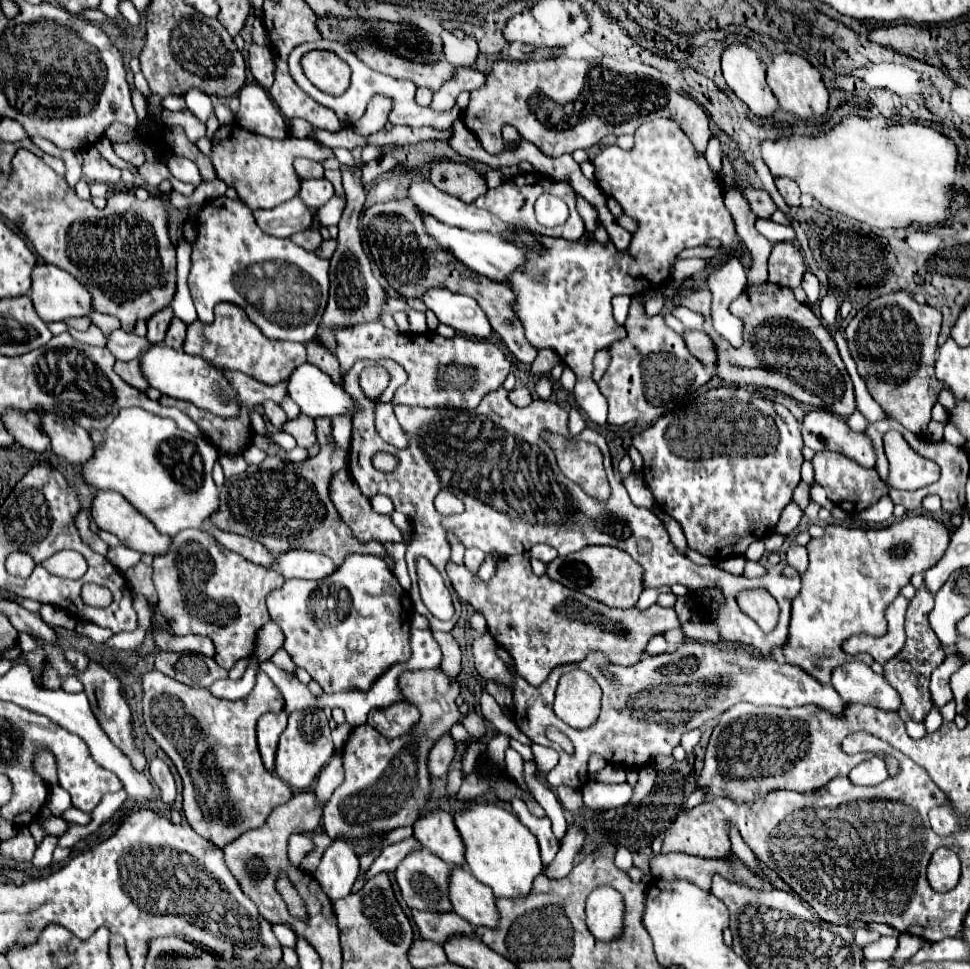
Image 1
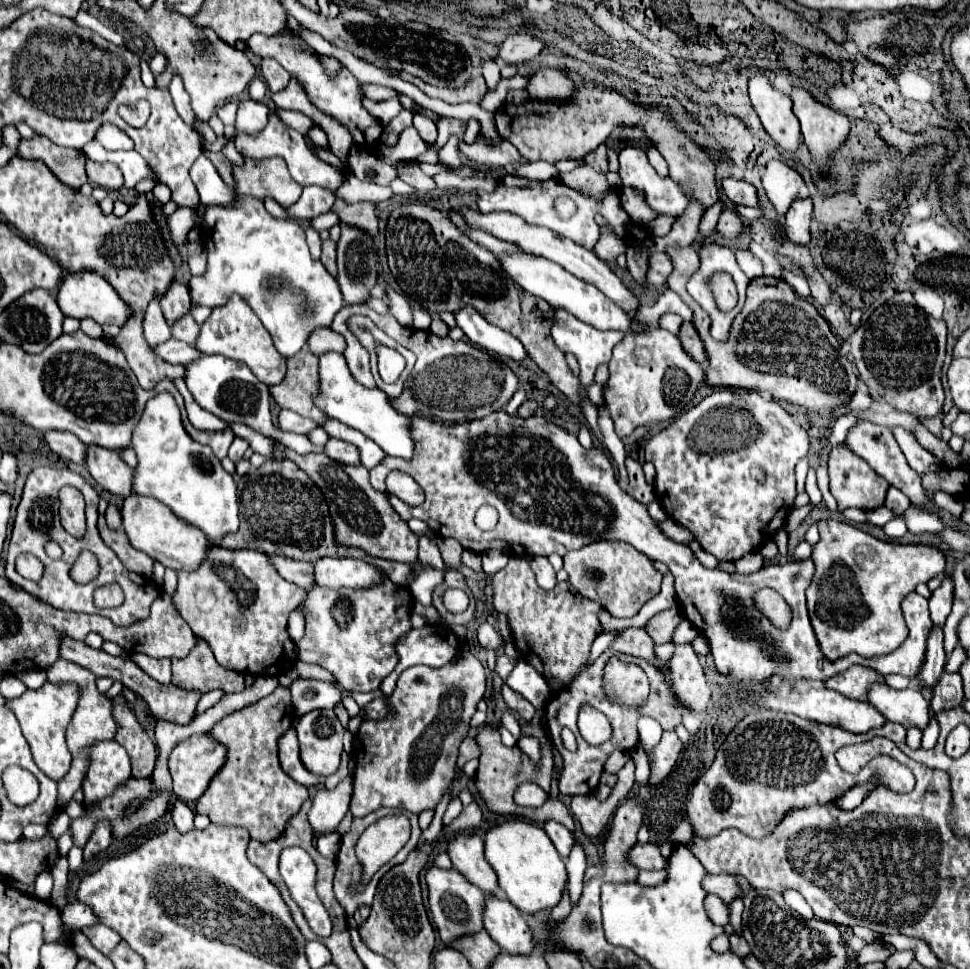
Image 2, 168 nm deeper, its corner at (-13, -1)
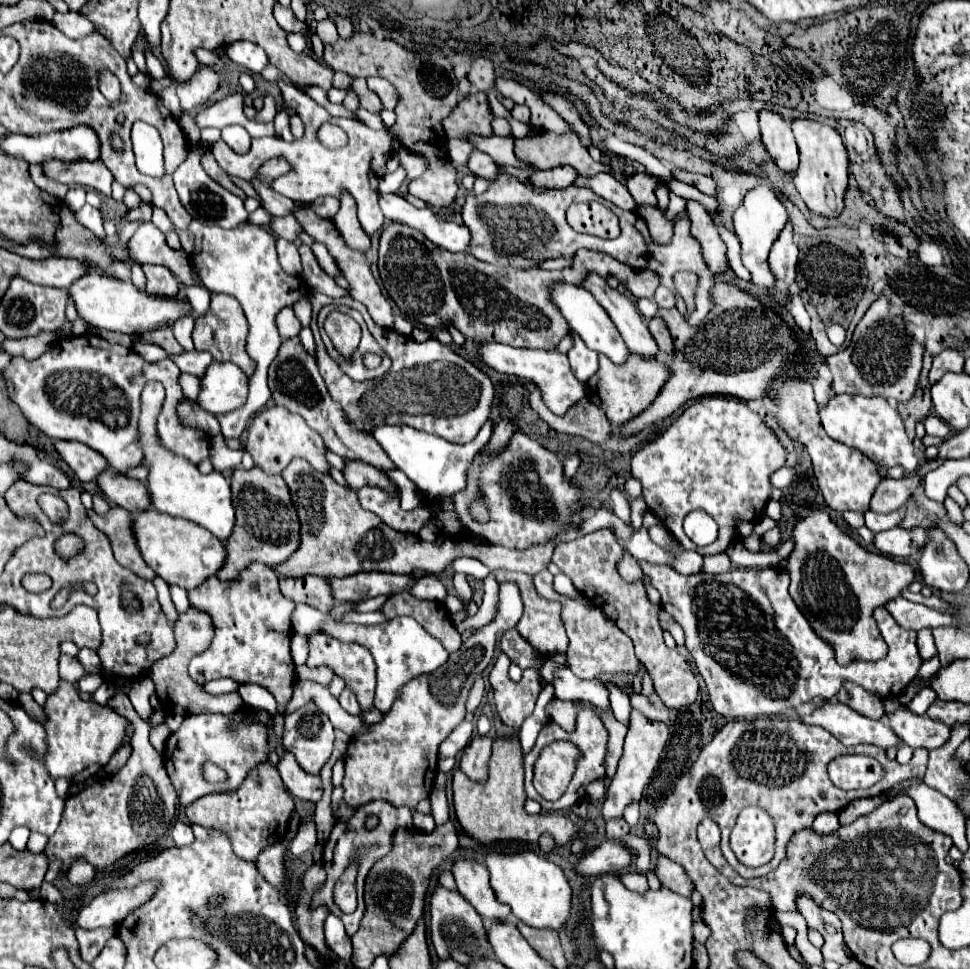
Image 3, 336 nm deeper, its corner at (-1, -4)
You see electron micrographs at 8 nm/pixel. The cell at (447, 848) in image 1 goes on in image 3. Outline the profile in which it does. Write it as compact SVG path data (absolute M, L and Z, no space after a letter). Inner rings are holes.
M459 859L453 865L453 875L457 881L459 893L475 907L475 911L489 921L507 921L509 907L497 903L493 889L489 885L489 871L485 865L479 865L471 859Z

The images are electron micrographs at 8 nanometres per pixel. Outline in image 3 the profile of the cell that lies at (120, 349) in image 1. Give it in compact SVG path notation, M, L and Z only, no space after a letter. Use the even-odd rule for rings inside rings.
M191 351L191 353L181 353L181 355L171 355L171 359L177 363L177 367L183 371L183 373L189 373L189 375L195 375L195 377L201 377L205 375L209 363L213 363L213 355L207 353L207 351Z

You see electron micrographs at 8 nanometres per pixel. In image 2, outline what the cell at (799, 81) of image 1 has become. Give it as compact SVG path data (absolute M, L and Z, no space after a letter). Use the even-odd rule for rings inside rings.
M799 86L791 90L791 100L793 112L801 122L805 144L809 146L811 156L819 166L817 170L825 170L829 154L847 138L851 122L845 114L839 114L827 104L821 104Z

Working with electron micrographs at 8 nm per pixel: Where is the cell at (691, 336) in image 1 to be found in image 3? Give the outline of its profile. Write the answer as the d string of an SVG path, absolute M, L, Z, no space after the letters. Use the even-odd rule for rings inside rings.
M655 315L653 319L649 319L649 331L651 331L655 343L659 345L659 349L671 355L673 353L673 339L671 339L671 333L669 333L665 321Z

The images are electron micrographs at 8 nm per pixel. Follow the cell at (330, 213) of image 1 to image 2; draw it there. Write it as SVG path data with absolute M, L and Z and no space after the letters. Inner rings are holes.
M325 212L325 214L321 214L321 216L317 216L317 218L313 218L313 228L315 230L329 230L329 228L333 228L335 224L339 224L341 220L339 220L339 216L335 214L335 212Z

